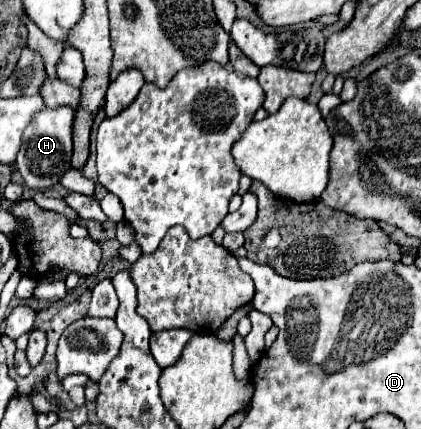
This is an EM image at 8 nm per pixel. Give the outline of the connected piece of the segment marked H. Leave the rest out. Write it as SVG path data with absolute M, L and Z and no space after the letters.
M60 106L60 108L44 108L40 110L30 126L24 130L24 142L16 158L16 168L24 178L24 184L34 190L46 190L56 186L62 176L70 170L72 158L72 122L74 110Z

